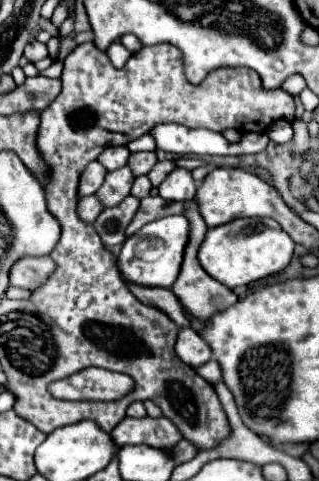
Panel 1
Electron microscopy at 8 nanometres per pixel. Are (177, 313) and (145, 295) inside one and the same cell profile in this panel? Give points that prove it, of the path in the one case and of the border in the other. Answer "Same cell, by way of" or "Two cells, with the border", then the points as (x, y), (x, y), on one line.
Same cell, by way of (163, 301)

